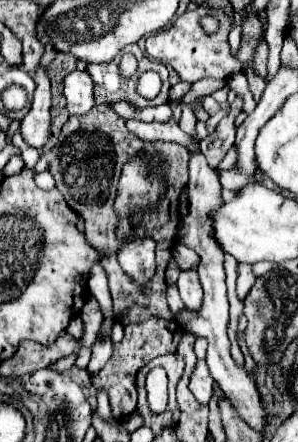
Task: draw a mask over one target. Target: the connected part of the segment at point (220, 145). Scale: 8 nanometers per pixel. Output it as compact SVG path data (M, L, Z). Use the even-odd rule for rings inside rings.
M235 97L235 101L231 103L231 111L225 119L221 119L221 123L217 125L217 129L205 139L199 143L201 147L201 153L207 157L207 163L217 169L219 161L225 157L225 153L233 147L233 141L235 141L235 117L241 113L243 109L243 97Z

